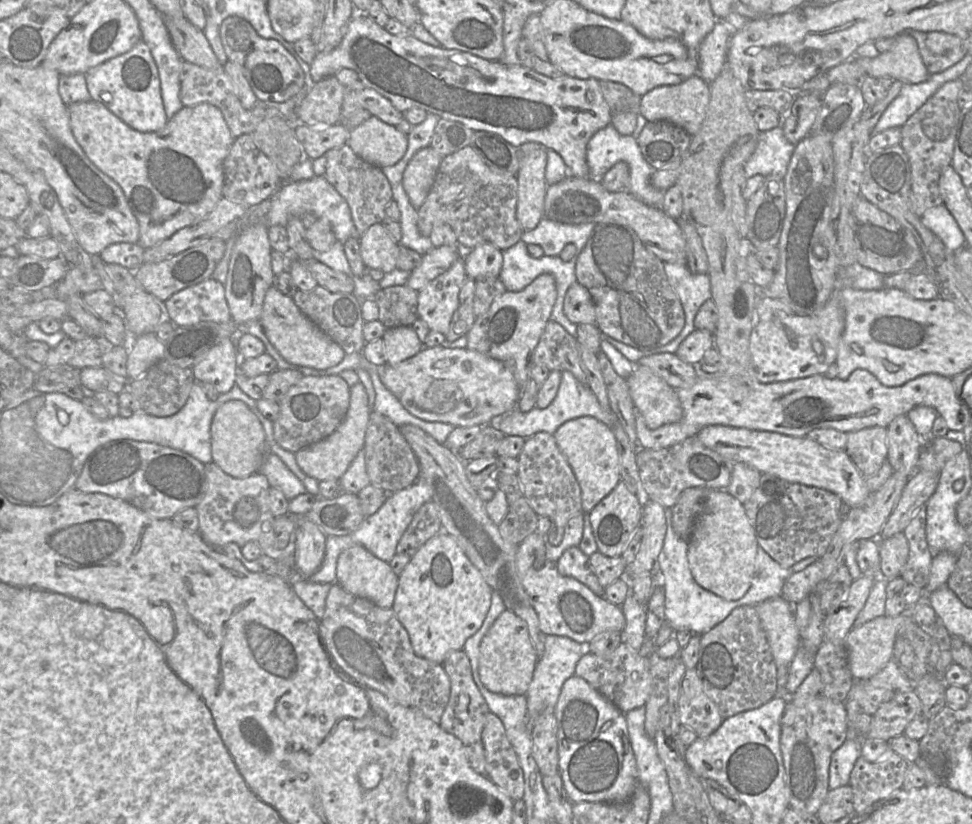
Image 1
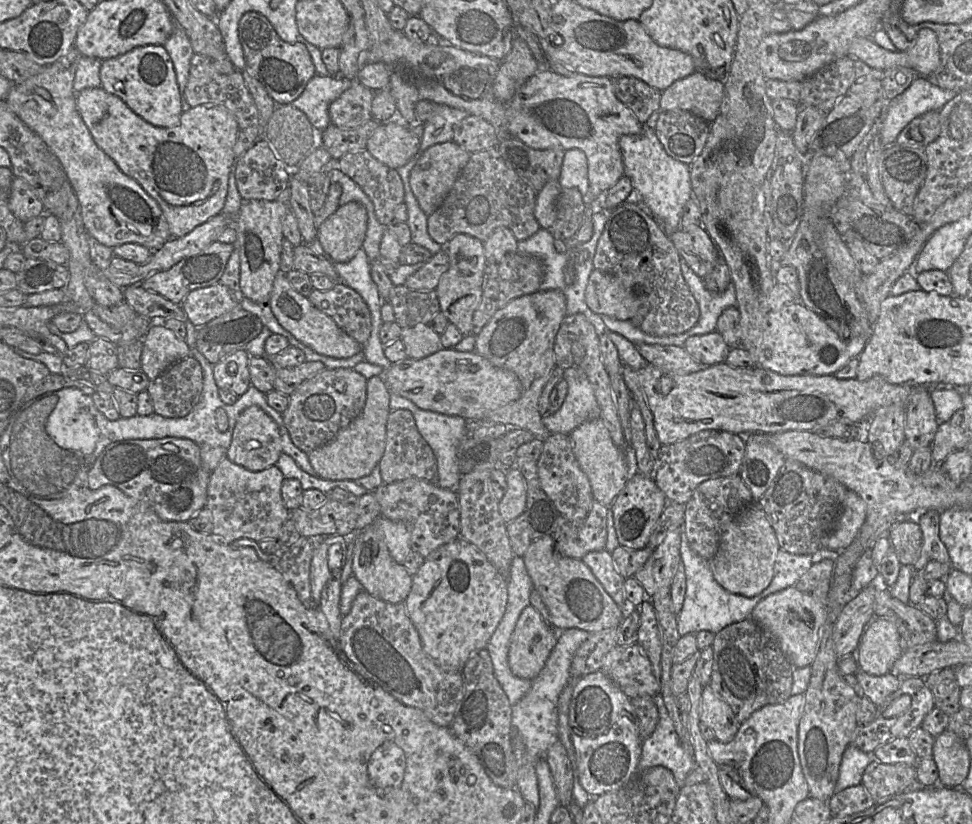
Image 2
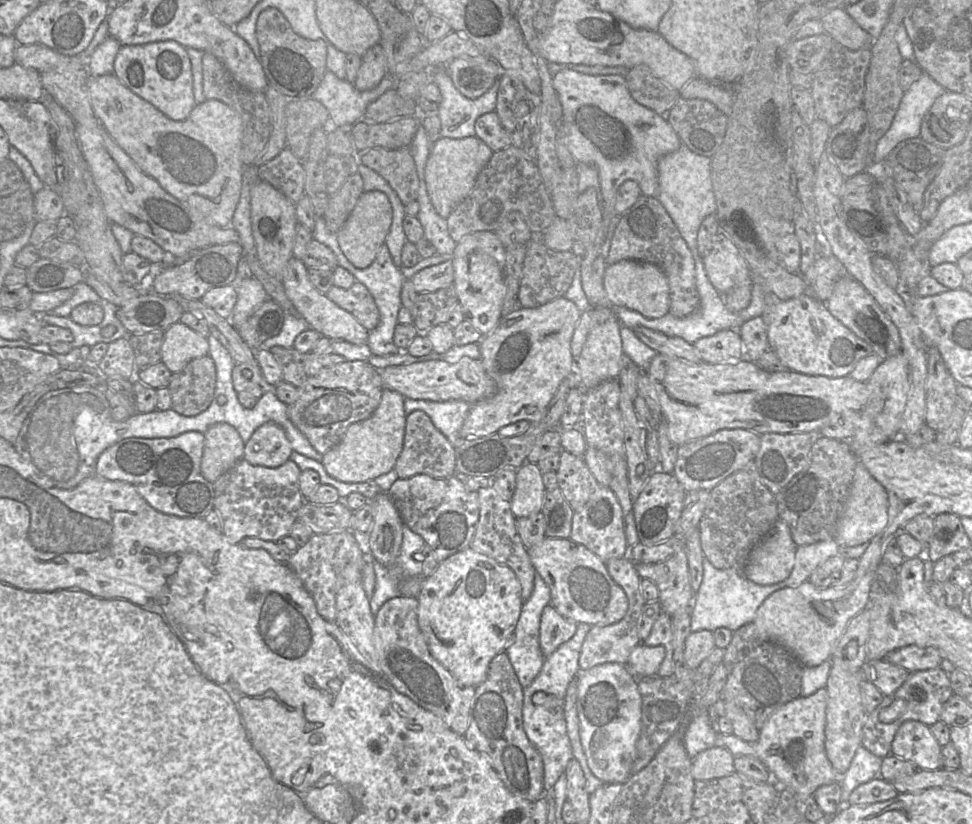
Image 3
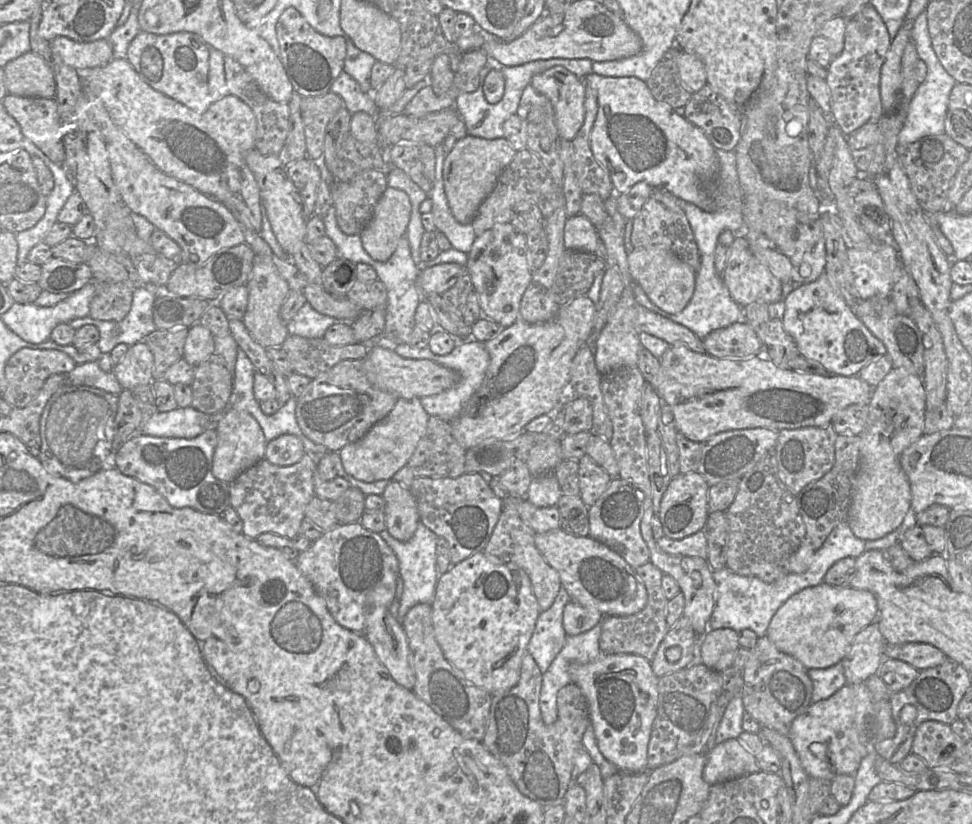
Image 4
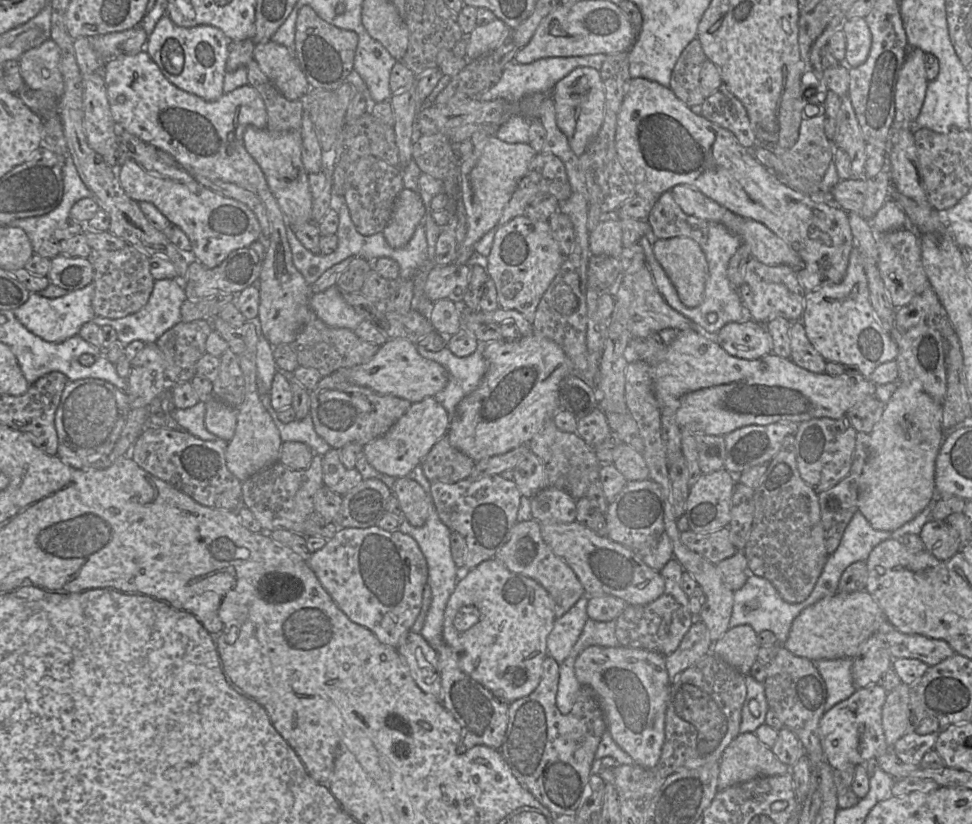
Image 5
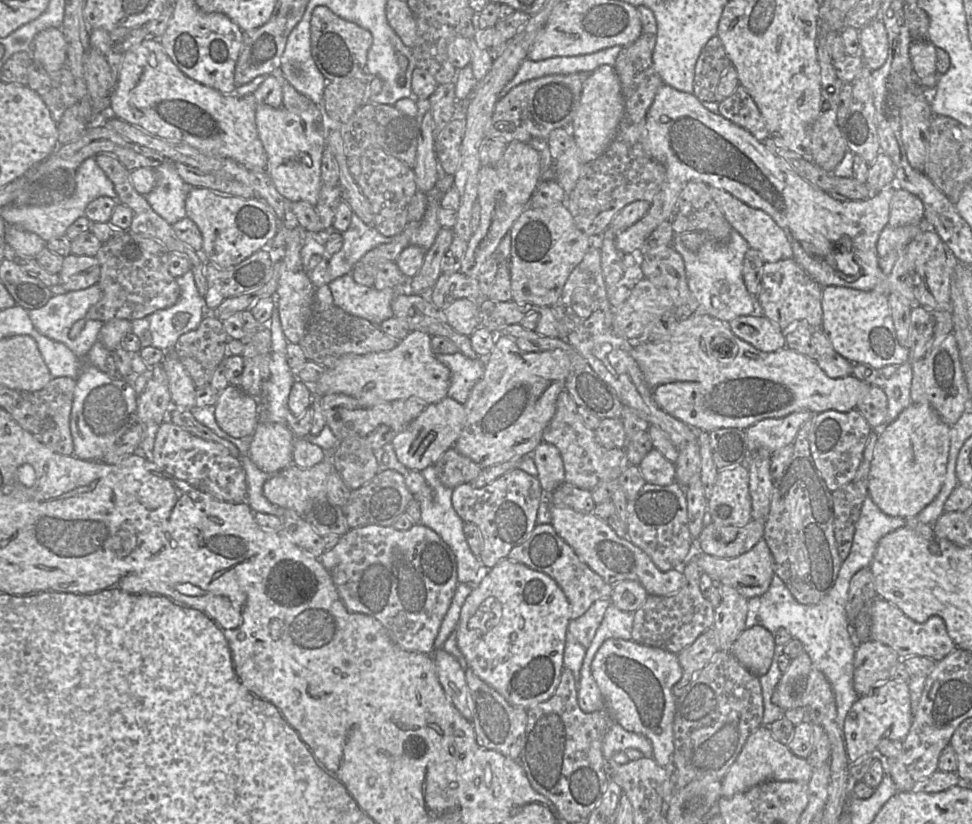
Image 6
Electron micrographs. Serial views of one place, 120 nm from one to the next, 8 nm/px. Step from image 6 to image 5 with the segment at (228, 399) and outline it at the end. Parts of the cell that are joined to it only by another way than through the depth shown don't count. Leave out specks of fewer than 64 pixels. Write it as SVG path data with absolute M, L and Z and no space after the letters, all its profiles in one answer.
M211 398L206 403L205 427L212 434L230 441L236 431L237 409Z

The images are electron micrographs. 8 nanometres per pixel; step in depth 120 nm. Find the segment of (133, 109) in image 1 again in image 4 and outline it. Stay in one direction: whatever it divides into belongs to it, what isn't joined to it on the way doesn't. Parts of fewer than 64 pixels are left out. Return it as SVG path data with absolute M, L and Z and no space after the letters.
M140 32L129 45L125 58L153 89L191 110L203 112L211 103L208 86L210 50L199 35L191 32L169 35Z

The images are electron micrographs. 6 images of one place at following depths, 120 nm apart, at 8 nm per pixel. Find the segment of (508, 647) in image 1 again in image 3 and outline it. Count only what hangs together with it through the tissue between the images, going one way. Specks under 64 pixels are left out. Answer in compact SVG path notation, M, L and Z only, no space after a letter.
M548 605L541 613L539 645L544 657L552 654L560 645L573 637L579 623L560 615Z

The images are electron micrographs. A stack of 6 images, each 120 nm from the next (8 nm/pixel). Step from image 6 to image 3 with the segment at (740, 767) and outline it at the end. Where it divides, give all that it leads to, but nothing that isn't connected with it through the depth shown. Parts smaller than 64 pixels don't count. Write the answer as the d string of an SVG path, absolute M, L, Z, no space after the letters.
M713 746L692 760L691 775L697 781L719 779L735 773L735 756L721 746Z

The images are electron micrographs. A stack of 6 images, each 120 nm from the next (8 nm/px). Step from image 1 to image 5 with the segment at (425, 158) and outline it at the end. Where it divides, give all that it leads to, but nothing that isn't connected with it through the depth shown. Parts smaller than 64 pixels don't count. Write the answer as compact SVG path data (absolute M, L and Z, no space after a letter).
M491 136L482 146L473 146L469 156L460 162L458 171L459 200L467 217L466 237L458 248L454 263L467 264L478 241L490 230L498 228L502 211L518 183L537 154L533 147L523 143L508 143Z

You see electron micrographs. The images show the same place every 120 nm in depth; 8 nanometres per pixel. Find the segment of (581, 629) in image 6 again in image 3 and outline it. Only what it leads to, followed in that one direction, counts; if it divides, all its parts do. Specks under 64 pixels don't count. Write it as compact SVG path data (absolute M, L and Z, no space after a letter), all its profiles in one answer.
M536 573L534 578L534 587L530 597L523 602L521 613L513 632L508 641L504 653L507 655L520 684L525 688L540 673L542 666L547 657L541 652L539 645L539 629L541 613L545 607L550 605L550 590L543 579Z

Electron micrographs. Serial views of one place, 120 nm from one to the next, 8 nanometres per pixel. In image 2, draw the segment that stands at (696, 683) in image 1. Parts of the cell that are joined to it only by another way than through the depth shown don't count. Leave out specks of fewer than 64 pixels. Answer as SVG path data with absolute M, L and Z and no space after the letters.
M710 685L703 687L700 723L713 730L714 740L724 743L734 739L741 724L731 707L716 696Z

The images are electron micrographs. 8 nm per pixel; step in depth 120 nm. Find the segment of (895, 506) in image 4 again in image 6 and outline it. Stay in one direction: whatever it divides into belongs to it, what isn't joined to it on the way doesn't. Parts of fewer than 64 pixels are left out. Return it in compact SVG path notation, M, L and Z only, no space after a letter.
M912 403L878 436L870 464L868 497L885 514L916 517L940 493L950 450L950 426L928 404Z

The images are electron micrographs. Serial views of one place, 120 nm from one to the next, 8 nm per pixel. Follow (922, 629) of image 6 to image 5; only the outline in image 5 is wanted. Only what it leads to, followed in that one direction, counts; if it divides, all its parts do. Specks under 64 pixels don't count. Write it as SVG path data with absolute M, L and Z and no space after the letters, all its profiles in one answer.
M887 621L877 631L883 633L894 659L913 658L933 666L955 653L944 640L920 634L904 634Z

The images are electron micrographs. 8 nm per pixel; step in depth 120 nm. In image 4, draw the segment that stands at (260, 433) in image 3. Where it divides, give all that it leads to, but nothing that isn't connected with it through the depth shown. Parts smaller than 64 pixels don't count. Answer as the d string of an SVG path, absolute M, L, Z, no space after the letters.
M284 434L267 442L264 460L277 466L291 466L299 462L306 453L300 438Z

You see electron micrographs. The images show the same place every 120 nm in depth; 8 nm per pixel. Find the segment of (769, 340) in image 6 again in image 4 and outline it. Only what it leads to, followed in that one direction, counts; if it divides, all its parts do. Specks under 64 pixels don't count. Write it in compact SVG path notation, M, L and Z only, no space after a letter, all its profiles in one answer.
M744 321L711 332L704 338L703 346L705 353L719 359L762 357L762 343L756 331Z

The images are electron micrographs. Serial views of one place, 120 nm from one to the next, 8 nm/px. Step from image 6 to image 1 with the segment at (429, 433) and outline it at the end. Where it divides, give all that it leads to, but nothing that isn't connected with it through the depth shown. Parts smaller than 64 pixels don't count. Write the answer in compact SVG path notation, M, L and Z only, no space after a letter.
M357 382L350 387L350 404L345 418L335 431L319 442L311 444L295 453L301 470L318 481L338 480L348 469L356 455L363 449L365 434L372 408L364 385Z

